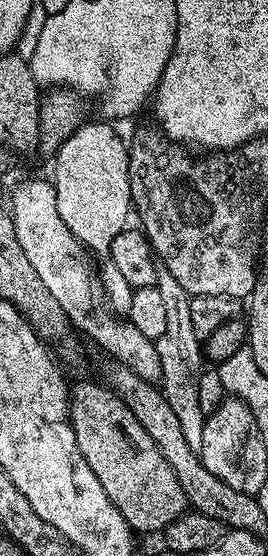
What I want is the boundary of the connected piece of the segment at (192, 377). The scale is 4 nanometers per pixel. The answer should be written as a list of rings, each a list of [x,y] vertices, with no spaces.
[[[169,302],[165,303],[164,310],[167,314],[166,329],[155,341],[161,367],[159,387],[167,406],[175,414],[183,434],[190,438],[197,438],[201,435],[201,428],[206,418],[206,415],[200,410],[200,395],[197,393],[199,373],[202,371],[200,368],[201,364],[203,365],[203,346],[199,341],[195,326],[191,326],[188,315],[177,316],[174,305]]]

